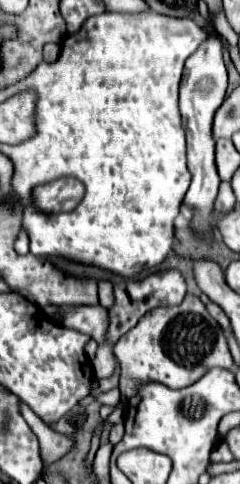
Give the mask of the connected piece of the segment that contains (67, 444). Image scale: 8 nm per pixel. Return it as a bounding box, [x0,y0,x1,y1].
[19,401,73,463]

